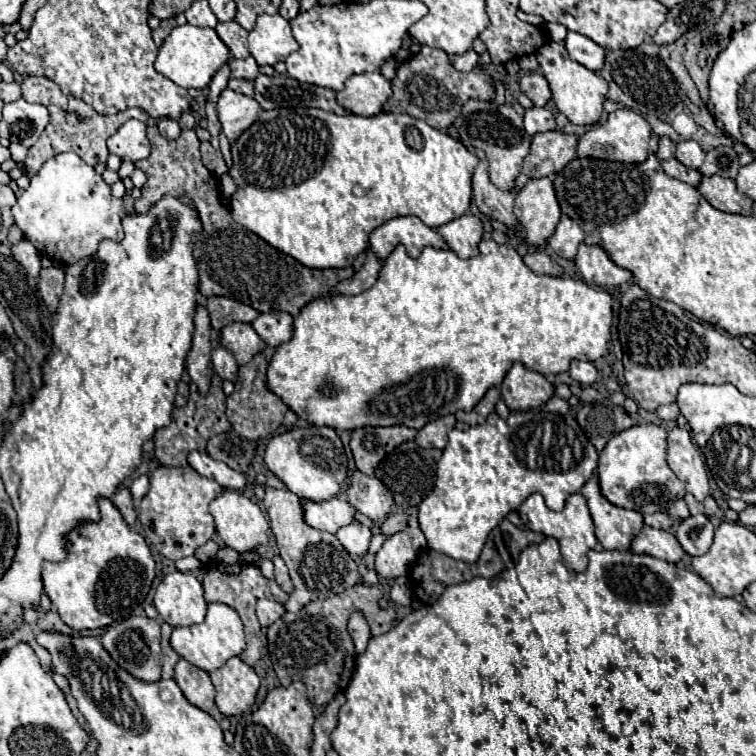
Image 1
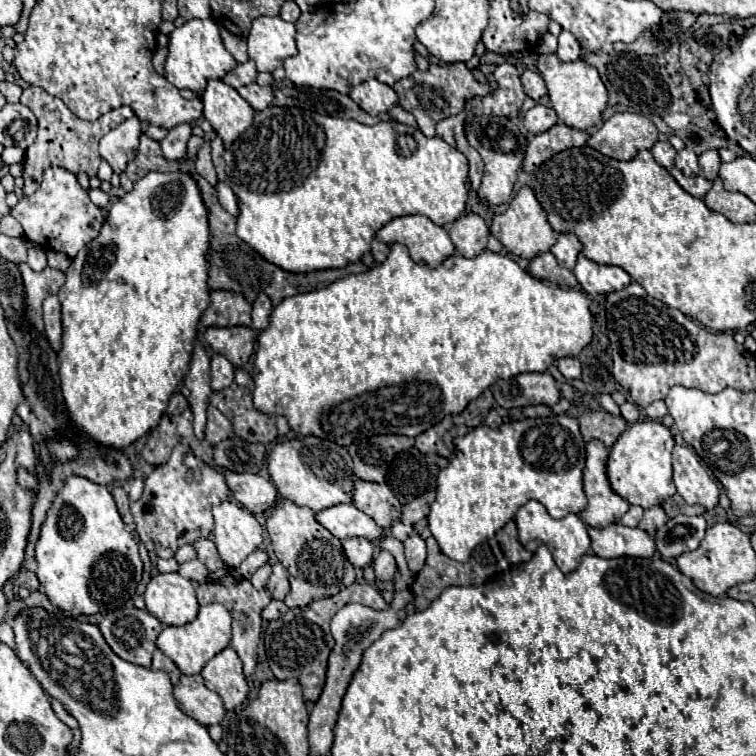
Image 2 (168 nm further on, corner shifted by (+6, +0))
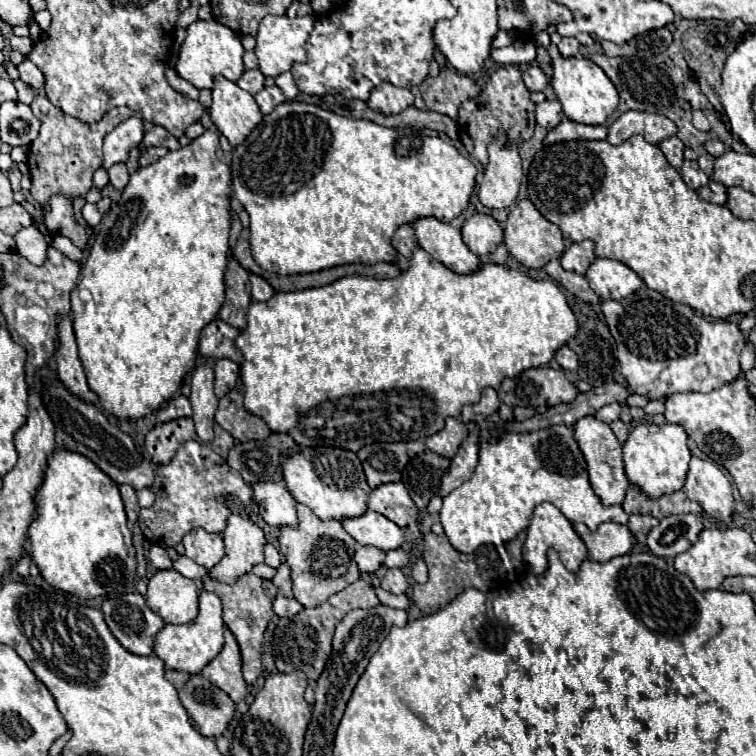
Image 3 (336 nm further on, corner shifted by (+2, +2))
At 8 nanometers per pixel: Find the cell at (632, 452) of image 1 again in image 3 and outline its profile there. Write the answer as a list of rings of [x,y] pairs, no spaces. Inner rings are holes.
[[[639,423],[623,445],[623,461],[629,481],[641,487],[649,497],[661,497],[683,489],[689,469],[689,459],[691,459],[687,439],[689,437],[681,425]]]

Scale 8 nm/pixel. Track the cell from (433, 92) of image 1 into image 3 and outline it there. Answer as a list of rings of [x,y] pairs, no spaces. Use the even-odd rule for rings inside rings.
[[[443,67],[439,77],[427,77],[421,85],[413,87],[415,107],[425,111],[437,111],[451,119],[457,119],[457,111],[463,101],[477,97],[479,85],[455,69]]]

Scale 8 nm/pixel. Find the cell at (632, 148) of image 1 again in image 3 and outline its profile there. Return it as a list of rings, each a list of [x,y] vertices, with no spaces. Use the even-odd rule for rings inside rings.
[[[627,111],[609,127],[607,141],[613,145],[621,145],[625,139],[633,135],[643,135],[647,143],[657,145],[675,133],[675,123],[663,115],[647,111]]]

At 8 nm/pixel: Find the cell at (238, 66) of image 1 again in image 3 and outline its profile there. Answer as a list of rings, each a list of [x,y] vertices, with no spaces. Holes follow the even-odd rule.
[[[255,69],[255,71],[245,71],[243,77],[241,77],[236,83],[239,87],[249,93],[257,93],[257,91],[263,89],[265,75],[263,75],[259,69]]]

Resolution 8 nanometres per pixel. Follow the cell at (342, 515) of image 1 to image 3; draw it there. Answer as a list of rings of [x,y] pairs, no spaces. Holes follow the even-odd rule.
[[[367,511],[357,519],[345,519],[343,527],[357,543],[373,545],[381,551],[399,549],[405,541],[401,527],[397,527],[393,521],[373,511]]]

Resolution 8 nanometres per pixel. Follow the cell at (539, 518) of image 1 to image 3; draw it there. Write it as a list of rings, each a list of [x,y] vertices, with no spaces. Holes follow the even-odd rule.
[[[541,503],[541,505],[535,507],[533,521],[531,521],[529,529],[527,529],[527,541],[525,541],[525,553],[523,553],[523,559],[525,559],[525,563],[527,563],[527,567],[529,567],[529,571],[533,575],[543,575],[545,573],[545,569],[547,569],[547,549],[555,549],[559,553],[561,563],[573,573],[587,559],[587,547],[577,537],[577,533],[571,527],[569,519],[555,505]]]

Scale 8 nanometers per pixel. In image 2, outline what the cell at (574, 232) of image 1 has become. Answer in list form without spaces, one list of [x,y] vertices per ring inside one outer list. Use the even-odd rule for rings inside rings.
[[[559,233],[557,243],[551,247],[551,253],[555,255],[557,263],[561,263],[561,267],[573,269],[577,263],[577,255],[581,253],[581,243],[573,233]]]

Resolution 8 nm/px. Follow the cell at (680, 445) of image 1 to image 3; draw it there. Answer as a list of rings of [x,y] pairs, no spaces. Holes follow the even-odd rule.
[[[693,457],[683,491],[691,501],[697,501],[709,517],[721,523],[731,521],[735,511],[731,483],[715,463]]]

